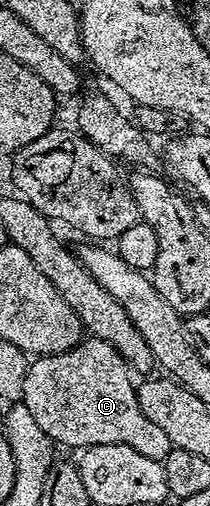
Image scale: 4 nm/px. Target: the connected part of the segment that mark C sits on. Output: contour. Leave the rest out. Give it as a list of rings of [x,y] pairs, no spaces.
[[[87,337],[68,351],[34,358],[28,364],[21,402],[36,419],[37,425],[58,446],[61,444],[80,450],[101,444],[123,444],[137,449],[149,460],[162,462],[172,449],[171,442],[166,432],[158,428],[141,410],[138,390],[130,374],[131,369],[119,351],[113,349],[108,342]]]

